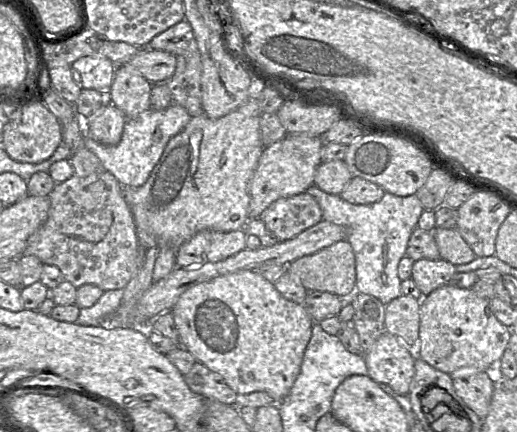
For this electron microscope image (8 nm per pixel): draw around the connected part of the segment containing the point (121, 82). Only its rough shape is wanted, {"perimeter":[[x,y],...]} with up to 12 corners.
{"perimeter":[[116,65],[111,104],[126,119],[151,108],[153,84],[128,65]]}

